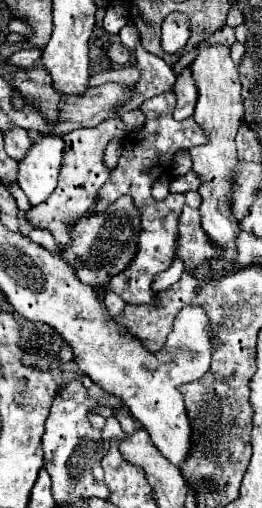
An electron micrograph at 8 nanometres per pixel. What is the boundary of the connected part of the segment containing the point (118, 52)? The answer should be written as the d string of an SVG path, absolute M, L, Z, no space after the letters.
M111 42L109 48L107 48L107 58L109 58L111 62L123 66L123 64L129 64L129 58L131 58L131 56L129 56L129 52L127 52L127 48L125 48L123 44Z

